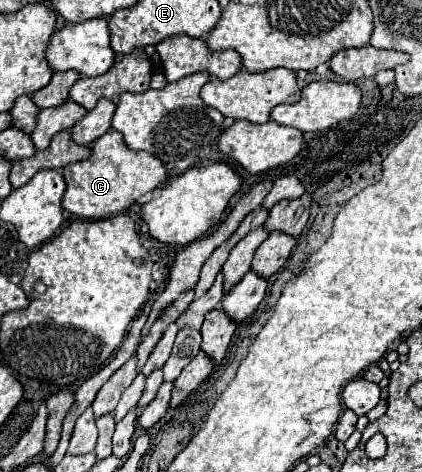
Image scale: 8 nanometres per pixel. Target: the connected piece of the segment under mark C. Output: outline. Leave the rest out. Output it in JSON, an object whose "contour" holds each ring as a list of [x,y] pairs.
{"contour":[[[111,130],[97,138],[97,142],[93,144],[93,154],[87,160],[65,166],[63,178],[67,182],[67,190],[63,206],[65,210],[83,218],[111,218],[127,210],[143,194],[159,188],[167,180],[167,176],[169,172],[159,158],[147,152],[135,152],[127,148],[123,136],[117,130]]]}

